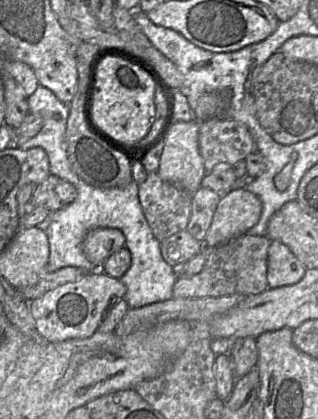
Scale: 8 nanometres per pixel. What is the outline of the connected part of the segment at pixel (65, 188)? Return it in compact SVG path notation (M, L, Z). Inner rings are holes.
M49 176L34 187L31 200L34 206L41 206L55 212L72 203L77 197L75 186L57 176Z

